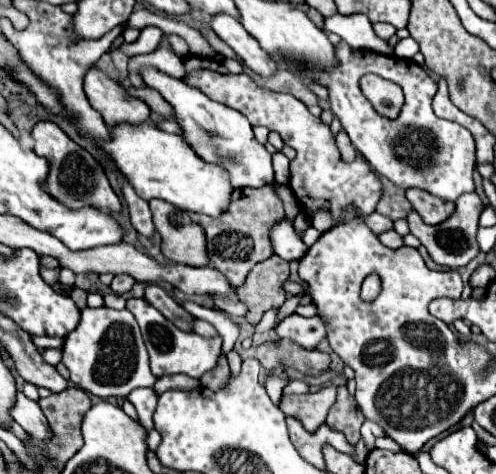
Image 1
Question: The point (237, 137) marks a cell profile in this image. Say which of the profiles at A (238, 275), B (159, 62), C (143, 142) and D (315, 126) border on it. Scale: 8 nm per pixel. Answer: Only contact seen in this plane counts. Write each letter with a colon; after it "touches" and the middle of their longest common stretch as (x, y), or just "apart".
A: touches (253, 187)
B: touches (157, 70)
C: touches (208, 160)
D: touches (217, 101)

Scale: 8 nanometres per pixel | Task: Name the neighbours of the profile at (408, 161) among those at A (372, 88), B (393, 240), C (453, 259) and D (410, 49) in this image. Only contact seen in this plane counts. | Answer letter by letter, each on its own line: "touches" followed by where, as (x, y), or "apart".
A: touches (373, 103)
B: apart
C: touches (463, 194)
D: touches (401, 57)

